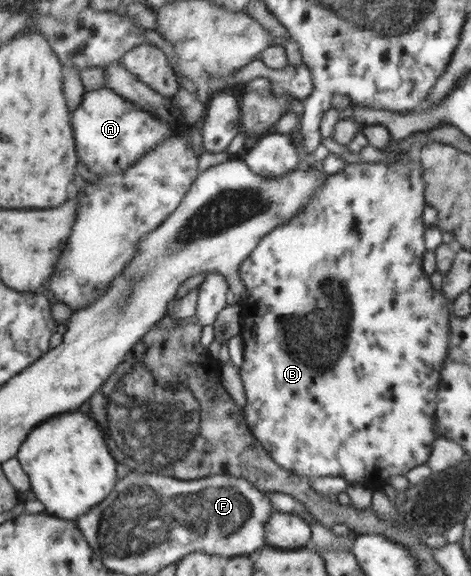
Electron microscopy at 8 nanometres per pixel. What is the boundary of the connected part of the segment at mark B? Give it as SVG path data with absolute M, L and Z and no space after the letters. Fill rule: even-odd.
M397 154L395 163L387 165L376 161L347 164L340 173L328 175L300 213L264 235L262 241L251 251L250 257L239 266L239 278L247 288L247 296L240 303L240 339L244 344L244 352L238 368L247 399L243 405L244 415L247 416L252 435L260 440L262 447L267 448L276 465L292 474L306 476L309 480L322 476L338 476L348 483L365 485L365 481L370 481L380 486L387 483L388 477L404 475L416 465L424 464L435 437L438 437L434 425L434 408L438 391L438 370L446 361L448 309L446 299L432 299L434 291L430 289L426 275L420 269L420 255L424 253L424 229L420 223L420 215L425 202L422 201L420 167L419 162L412 162L405 154Z

